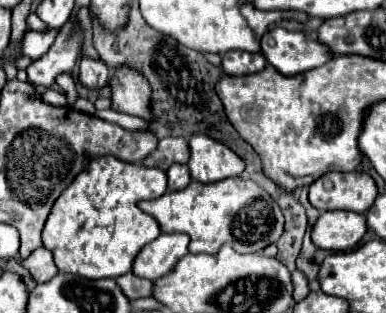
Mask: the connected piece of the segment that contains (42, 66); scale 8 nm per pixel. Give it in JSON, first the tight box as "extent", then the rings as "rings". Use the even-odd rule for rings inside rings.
{"extent":[27,24,83,88],"rings":[[[69,24],[63,26],[63,30],[57,36],[57,40],[51,46],[51,50],[45,56],[41,56],[39,60],[35,60],[27,68],[29,82],[35,88],[49,88],[55,82],[55,76],[57,74],[67,72],[67,70],[73,70],[75,60],[81,54],[83,36],[81,36],[79,28],[77,28],[77,34],[75,34],[73,40],[67,40],[67,34],[69,34]]]}

